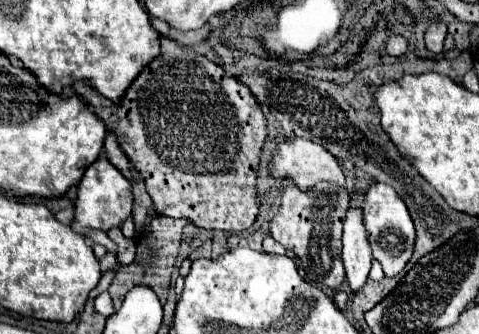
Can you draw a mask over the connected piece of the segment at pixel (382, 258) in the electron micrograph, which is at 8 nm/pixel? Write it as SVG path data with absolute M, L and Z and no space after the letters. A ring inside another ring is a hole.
M375 184L369 188L367 200L365 200L365 224L369 232L369 242L373 248L373 258L383 266L383 272L387 278L397 276L413 256L415 226L405 202L397 196L397 192L391 186Z

